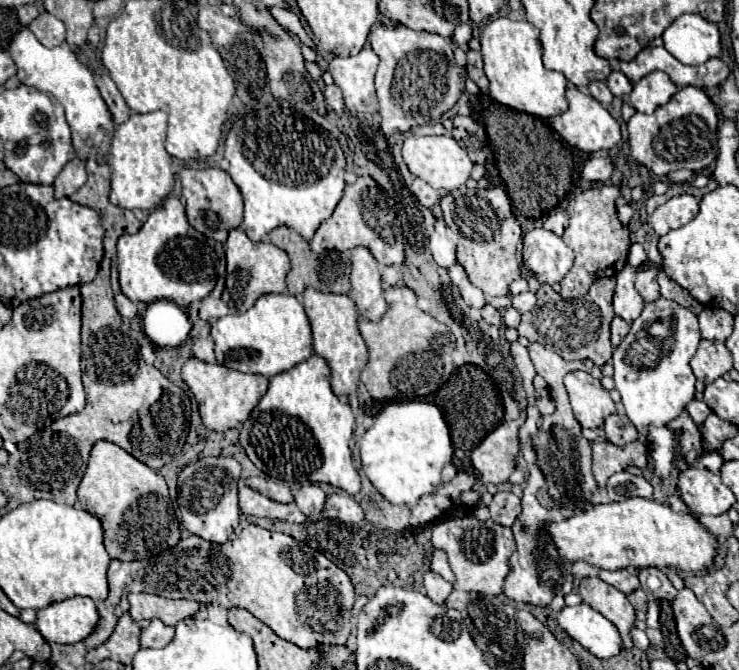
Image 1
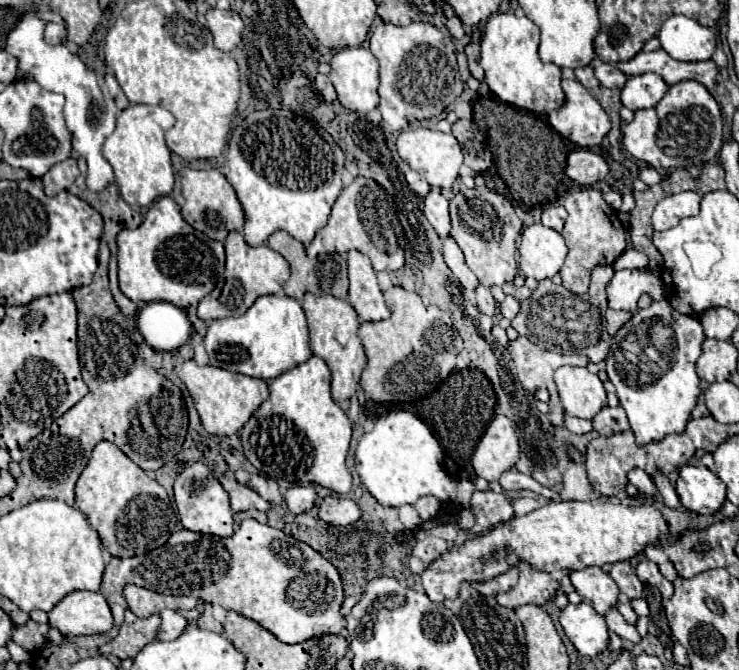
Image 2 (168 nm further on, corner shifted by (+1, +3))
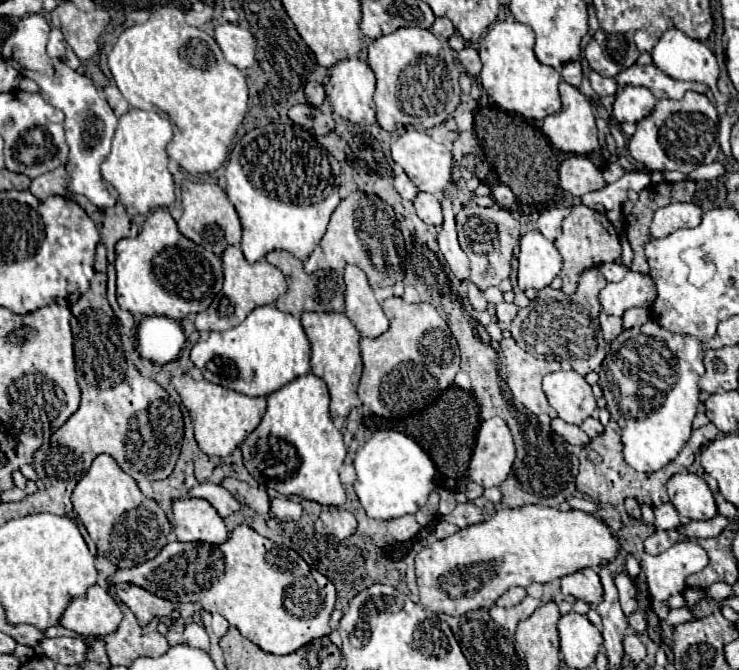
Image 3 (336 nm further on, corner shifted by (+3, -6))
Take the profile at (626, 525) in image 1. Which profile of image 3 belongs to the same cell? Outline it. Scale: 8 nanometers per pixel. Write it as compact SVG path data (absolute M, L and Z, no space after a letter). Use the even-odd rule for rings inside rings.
M524 506L500 510L482 524L424 546L416 556L420 604L432 612L460 616L476 608L492 608L512 586L552 582L584 568L614 562L620 552L618 538L606 522L584 510L558 510Z

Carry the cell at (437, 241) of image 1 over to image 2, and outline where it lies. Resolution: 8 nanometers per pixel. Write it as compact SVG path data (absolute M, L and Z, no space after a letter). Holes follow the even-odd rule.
M432 189L424 197L424 215L434 225L436 233L444 239L450 233L450 217L448 217L448 199L438 191Z

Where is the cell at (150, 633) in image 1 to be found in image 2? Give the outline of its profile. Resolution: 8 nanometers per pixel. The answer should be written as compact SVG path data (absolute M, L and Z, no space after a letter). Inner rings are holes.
M164 609L160 613L160 617L162 617L162 625L160 625L160 631L158 631L160 641L178 639L180 633L184 633L184 629L190 625L188 619L184 619L178 611L172 611L172 609Z

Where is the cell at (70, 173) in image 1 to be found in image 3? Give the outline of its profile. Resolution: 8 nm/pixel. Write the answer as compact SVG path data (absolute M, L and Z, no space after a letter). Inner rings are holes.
M64 166L52 170L52 172L46 172L38 178L32 180L32 186L30 186L30 192L40 200L44 202L48 196L66 196L66 190L68 190L68 182L70 182L70 174L66 172Z

